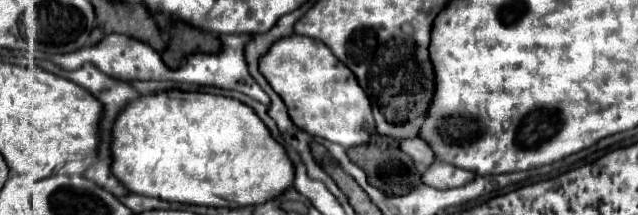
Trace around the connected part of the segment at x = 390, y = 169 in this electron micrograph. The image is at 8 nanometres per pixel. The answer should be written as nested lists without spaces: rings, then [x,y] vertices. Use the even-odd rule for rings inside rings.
[[[373,135],[373,139],[369,139],[369,145],[357,147],[357,149],[347,149],[347,155],[355,161],[357,167],[363,167],[367,171],[369,183],[373,187],[377,187],[379,191],[383,191],[385,195],[395,195],[395,197],[407,195],[415,187],[415,177],[417,177],[417,183],[421,181],[421,173],[415,171],[413,161],[409,159],[407,153],[401,151],[401,147],[395,139],[389,139],[383,135]]]

